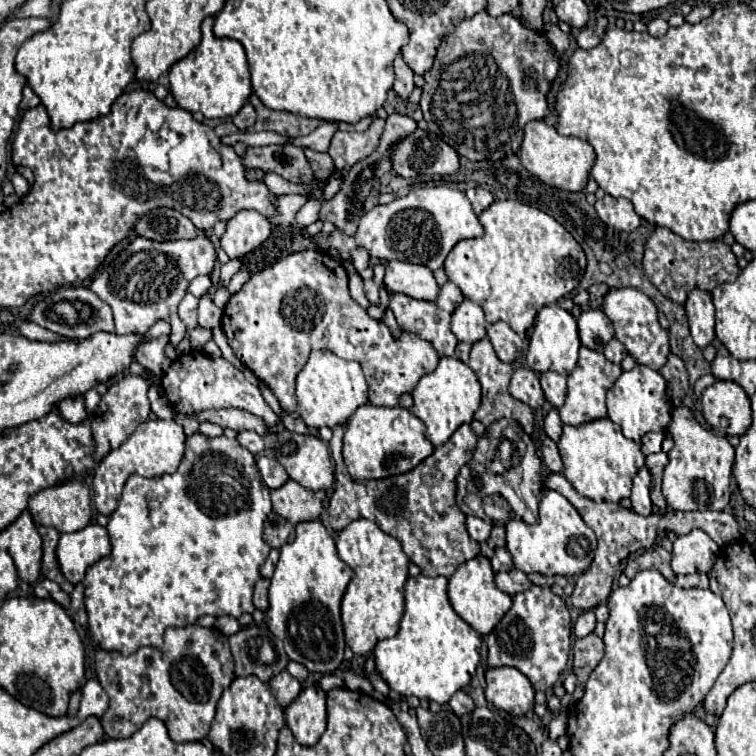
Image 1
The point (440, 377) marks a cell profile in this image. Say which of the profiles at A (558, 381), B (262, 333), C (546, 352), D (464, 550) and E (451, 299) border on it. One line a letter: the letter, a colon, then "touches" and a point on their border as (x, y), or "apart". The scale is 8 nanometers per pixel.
A: apart
B: touches (425, 375)
C: apart
D: touches (452, 433)
E: apart

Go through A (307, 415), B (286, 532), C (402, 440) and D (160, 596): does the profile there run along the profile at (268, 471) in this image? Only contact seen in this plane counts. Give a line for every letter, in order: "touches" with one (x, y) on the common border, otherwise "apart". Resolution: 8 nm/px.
A: apart
B: apart
C: apart
D: touches (261, 475)

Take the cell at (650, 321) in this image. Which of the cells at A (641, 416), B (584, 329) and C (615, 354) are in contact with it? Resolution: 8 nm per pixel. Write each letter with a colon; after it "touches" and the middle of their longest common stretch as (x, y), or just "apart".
A: touches (648, 367)
B: touches (610, 320)
C: touches (622, 344)

